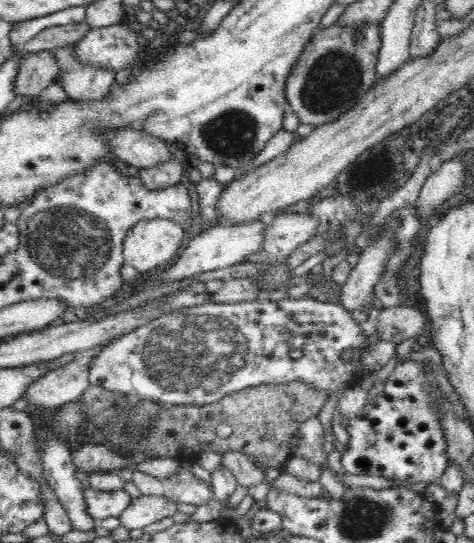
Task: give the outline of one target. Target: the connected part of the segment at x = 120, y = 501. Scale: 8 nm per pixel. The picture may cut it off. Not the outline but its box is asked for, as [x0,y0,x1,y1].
[84,485,131,522]

